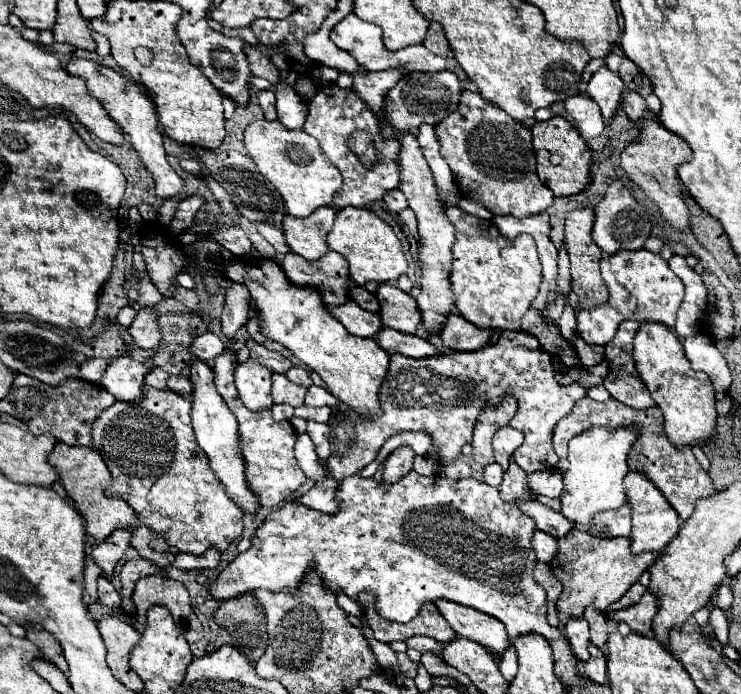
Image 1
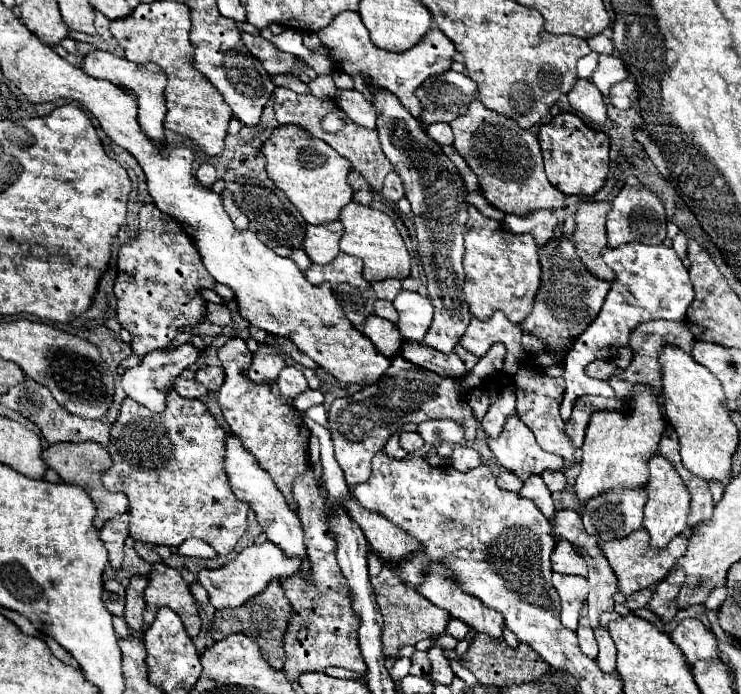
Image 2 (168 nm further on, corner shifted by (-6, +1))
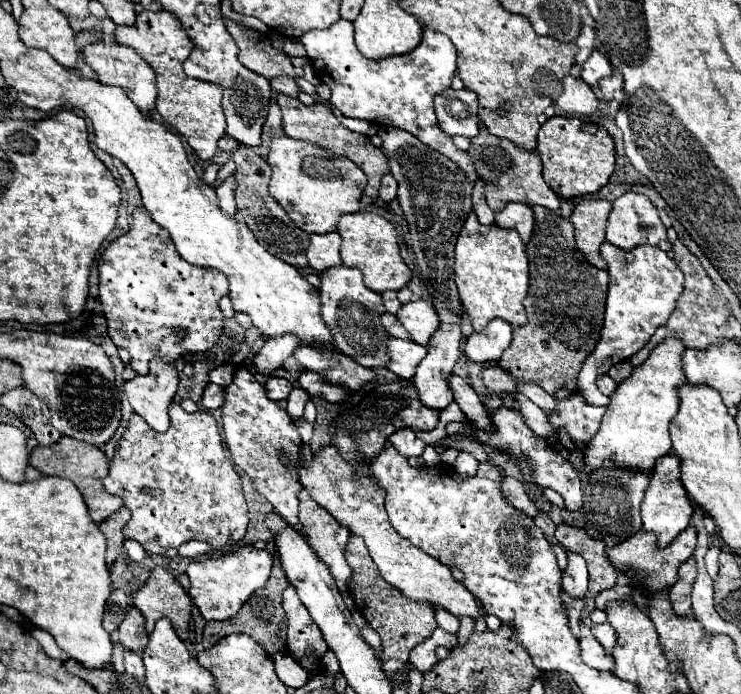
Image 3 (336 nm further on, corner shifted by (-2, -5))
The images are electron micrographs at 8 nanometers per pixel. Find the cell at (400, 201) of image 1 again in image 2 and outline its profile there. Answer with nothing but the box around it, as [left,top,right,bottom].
[381,172,403,202]

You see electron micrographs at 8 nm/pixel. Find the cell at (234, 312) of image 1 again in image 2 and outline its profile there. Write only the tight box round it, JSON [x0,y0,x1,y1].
[217,338,311,508]

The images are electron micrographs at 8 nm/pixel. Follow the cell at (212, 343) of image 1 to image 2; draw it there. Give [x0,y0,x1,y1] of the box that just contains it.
[121,344,199,412]

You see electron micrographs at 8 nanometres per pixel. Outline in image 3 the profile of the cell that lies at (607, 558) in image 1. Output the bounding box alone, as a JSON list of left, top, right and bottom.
[607,526,697,594]

